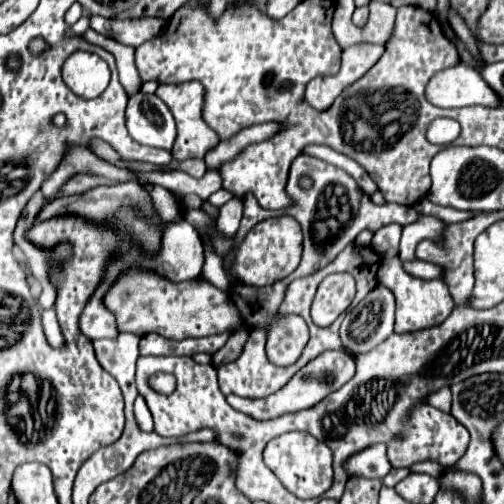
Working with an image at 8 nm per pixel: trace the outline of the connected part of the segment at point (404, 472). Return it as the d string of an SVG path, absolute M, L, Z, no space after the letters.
M392 468L390 472L388 472L388 476L382 480L384 482L384 486L390 486L390 488L394 488L402 478L406 478L410 474L410 470L408 468Z

